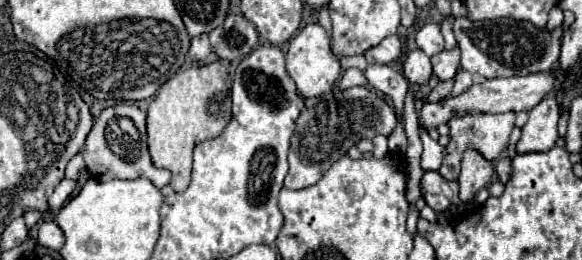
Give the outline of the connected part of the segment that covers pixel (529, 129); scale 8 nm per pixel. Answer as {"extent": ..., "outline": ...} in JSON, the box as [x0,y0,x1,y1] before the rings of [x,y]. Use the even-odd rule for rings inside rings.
{"extent":[516,93,560,153],"outline":[[[548,93],[532,111],[522,127],[522,137],[516,145],[518,153],[524,151],[550,151],[558,141],[560,107],[554,93]]]}

